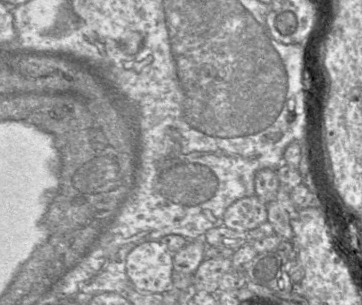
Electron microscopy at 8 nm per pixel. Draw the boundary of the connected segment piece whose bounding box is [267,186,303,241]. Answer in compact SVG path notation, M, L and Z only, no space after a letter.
M281 186L276 198L267 204L267 221L271 223L276 235L282 237L284 240L291 240L293 236L291 228L291 220L294 218L294 213L303 208L297 209L293 204L289 192L282 192Z

